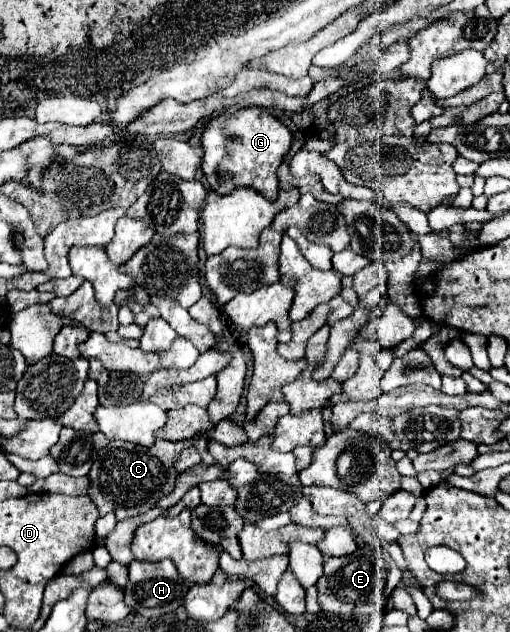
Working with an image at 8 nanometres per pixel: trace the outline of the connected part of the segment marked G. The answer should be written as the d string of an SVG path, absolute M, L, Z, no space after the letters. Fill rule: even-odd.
M246 107L246 109L236 109L236 111L224 111L218 117L210 119L208 125L204 127L204 133L202 133L202 149L204 149L202 171L204 171L212 191L216 191L218 195L228 195L236 187L252 187L258 193L262 193L268 201L272 201L278 197L278 191L280 191L276 169L280 167L284 155L288 153L290 143L292 143L292 135L290 135L288 127L262 107Z

